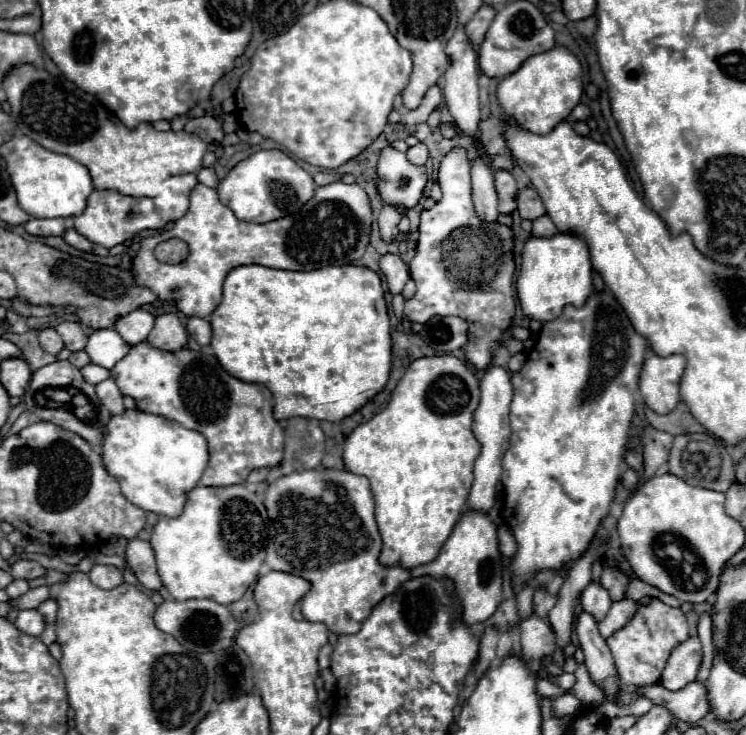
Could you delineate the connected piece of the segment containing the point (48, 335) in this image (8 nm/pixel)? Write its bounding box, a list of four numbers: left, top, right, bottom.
[39,327,63,355]

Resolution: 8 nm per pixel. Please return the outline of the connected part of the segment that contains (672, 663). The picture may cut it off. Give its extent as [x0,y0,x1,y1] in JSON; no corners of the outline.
[659,637,703,691]

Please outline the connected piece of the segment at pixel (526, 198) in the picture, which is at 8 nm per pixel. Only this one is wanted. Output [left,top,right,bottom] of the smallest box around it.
[517,187,545,219]

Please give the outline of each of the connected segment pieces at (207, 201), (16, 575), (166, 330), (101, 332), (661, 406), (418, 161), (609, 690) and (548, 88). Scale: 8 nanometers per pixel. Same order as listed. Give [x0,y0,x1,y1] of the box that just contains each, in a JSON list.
[[133,181,373,317],[11,559,45,579],[147,313,187,351],[85,327,129,369],[639,355,685,413],[407,143,429,165],[575,611,619,699],[497,45,583,135]]

